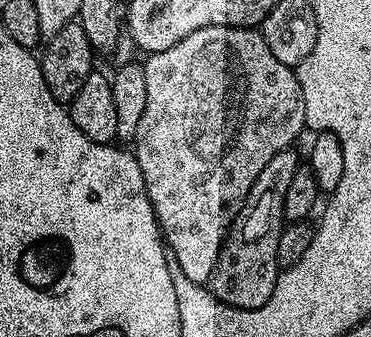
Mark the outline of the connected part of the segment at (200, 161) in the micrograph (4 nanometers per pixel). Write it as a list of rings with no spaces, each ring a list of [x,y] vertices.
[[[205,26],[205,30],[193,30],[189,38],[181,38],[169,50],[150,53],[142,61],[145,70],[145,114],[141,114],[141,122],[137,125],[137,134],[133,141],[133,151],[137,162],[141,166],[141,174],[145,178],[145,190],[149,194],[149,202],[153,206],[155,216],[159,220],[159,231],[162,232],[166,247],[169,249],[170,259],[174,267],[185,274],[193,282],[206,285],[211,279],[213,266],[217,264],[219,252],[227,238],[227,230],[235,221],[235,216],[241,210],[253,182],[257,182],[257,174],[265,170],[269,158],[273,154],[284,152],[292,147],[302,132],[305,132],[303,119],[305,118],[305,102],[303,91],[299,85],[299,77],[285,62],[277,62],[273,58],[273,50],[265,46],[262,35],[255,28],[230,28],[229,26]]]

